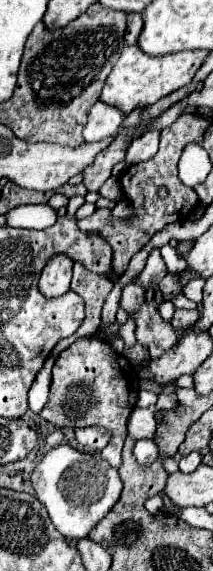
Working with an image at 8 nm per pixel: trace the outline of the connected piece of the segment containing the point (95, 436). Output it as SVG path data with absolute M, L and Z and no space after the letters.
M82 427L82 429L74 429L74 437L80 445L88 447L90 451L102 451L108 441L110 441L110 433L102 427Z

